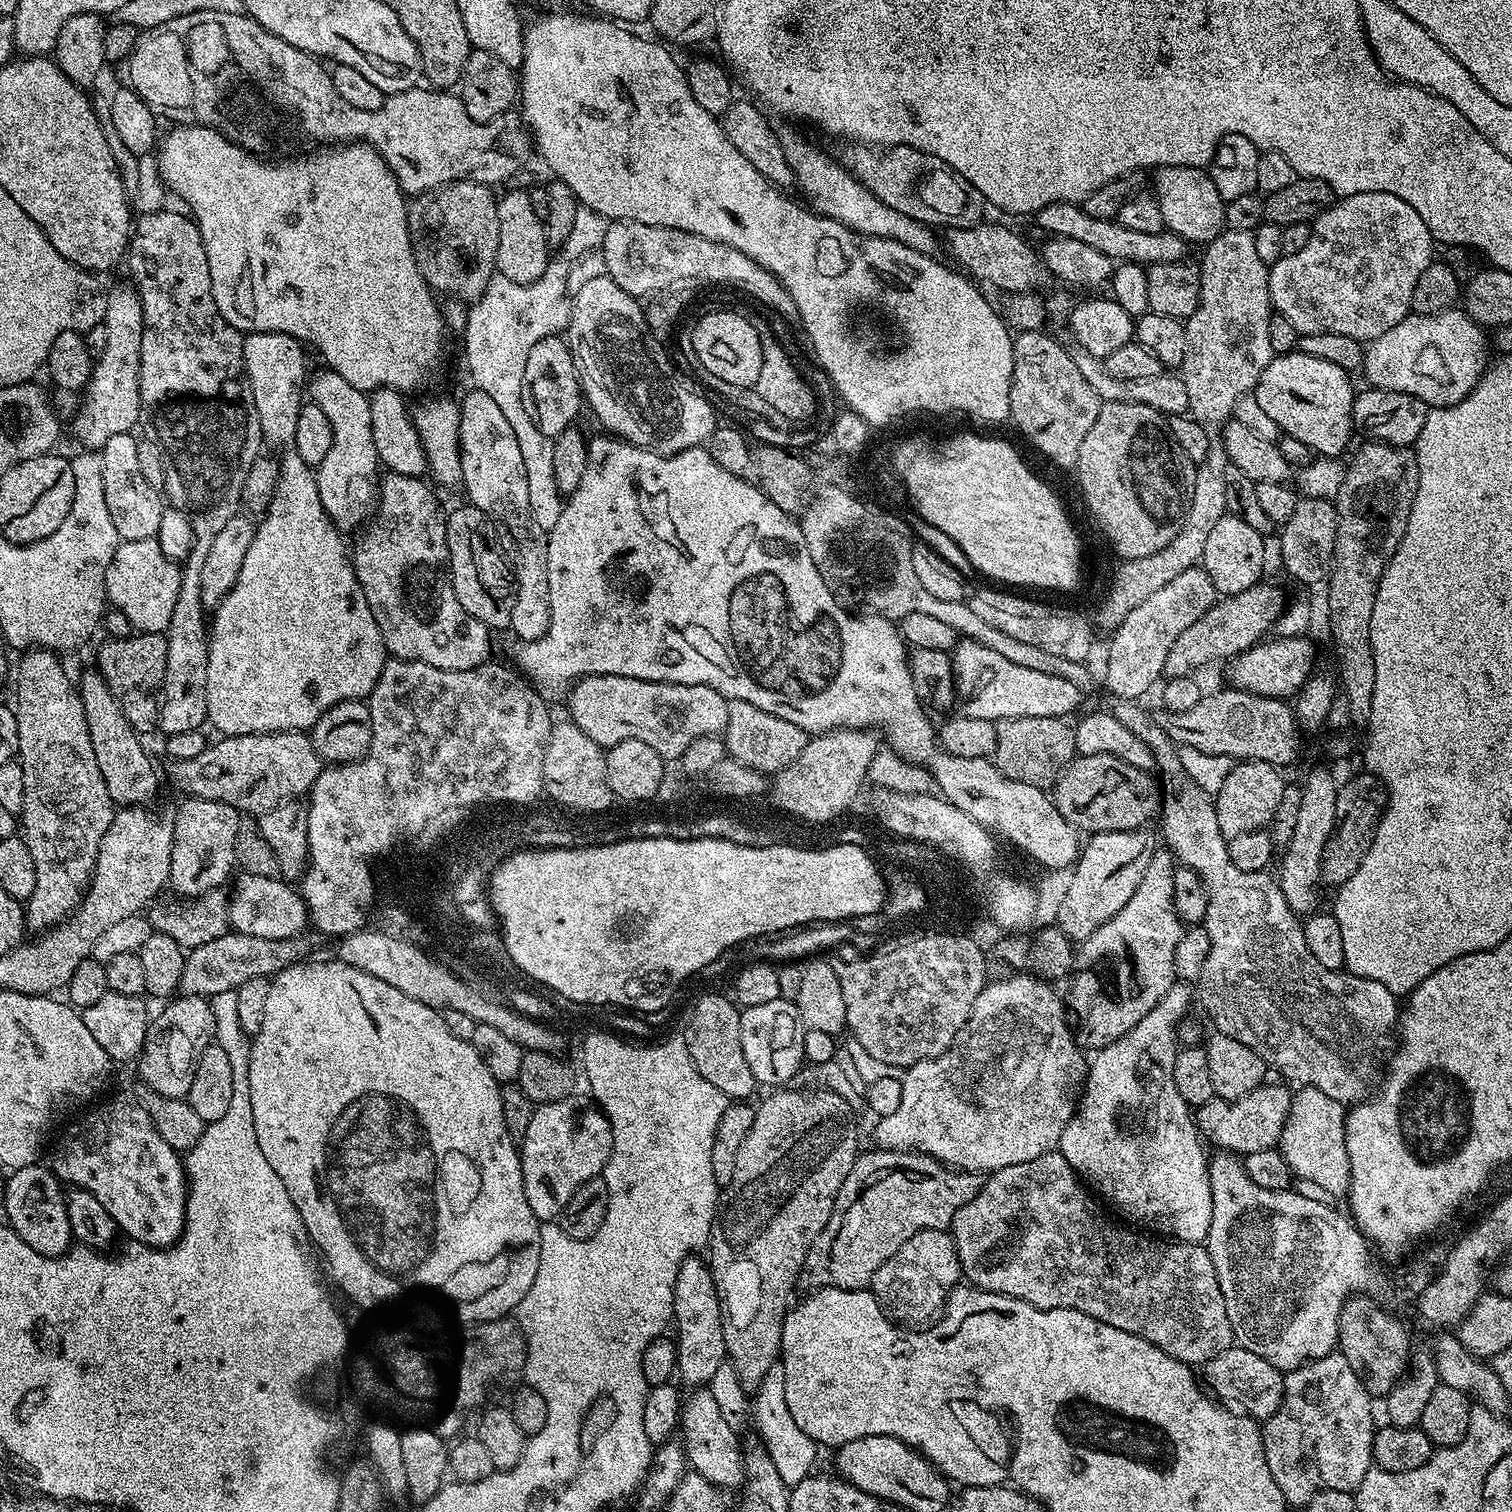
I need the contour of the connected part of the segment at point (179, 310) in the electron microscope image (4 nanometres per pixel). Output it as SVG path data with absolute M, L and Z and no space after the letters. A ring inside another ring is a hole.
M165 206L159 212L146 212L137 215L134 220L134 227L130 237L128 251L126 253L126 265L131 283L135 285L140 294L142 302L142 314L144 315L144 333L142 334L142 362L140 363L140 411L145 417L152 416L152 424L156 427L154 439L160 445L165 463L165 484L163 495L171 507L180 511L188 519L192 527L192 549L188 559L183 561L180 573L180 585L178 586L178 598L174 602L174 614L170 618L170 626L167 630L168 645L166 646L166 674L164 675L164 687L162 689L162 699L160 702L160 718L158 721L159 731L172 736L175 732L192 732L195 728L200 728L208 720L208 703L206 702L206 670L208 669L208 637L210 635L209 625L206 623L206 609L202 602L202 566L206 563L206 554L210 554L210 542L214 542L215 536L241 511L242 486L245 485L246 474L250 471L250 466L254 465L256 456L261 455L262 441L264 435L260 429L260 419L258 410L254 406L254 394L248 385L248 373L246 371L246 361L243 358L243 346L245 333L238 331L226 318L220 316L218 306L214 302L214 290L210 286L210 262L206 258L206 250L202 242L202 234L198 230L195 220L191 215L183 211L171 212L171 207Z

